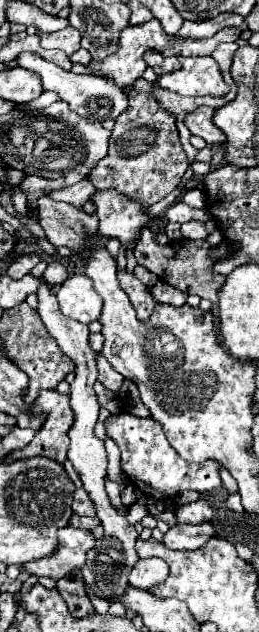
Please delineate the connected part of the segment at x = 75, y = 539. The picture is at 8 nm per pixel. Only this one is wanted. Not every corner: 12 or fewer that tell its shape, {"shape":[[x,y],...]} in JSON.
{"shape":[[58,531],[52,555],[24,563],[38,577],[62,579],[86,563],[90,531]]}

